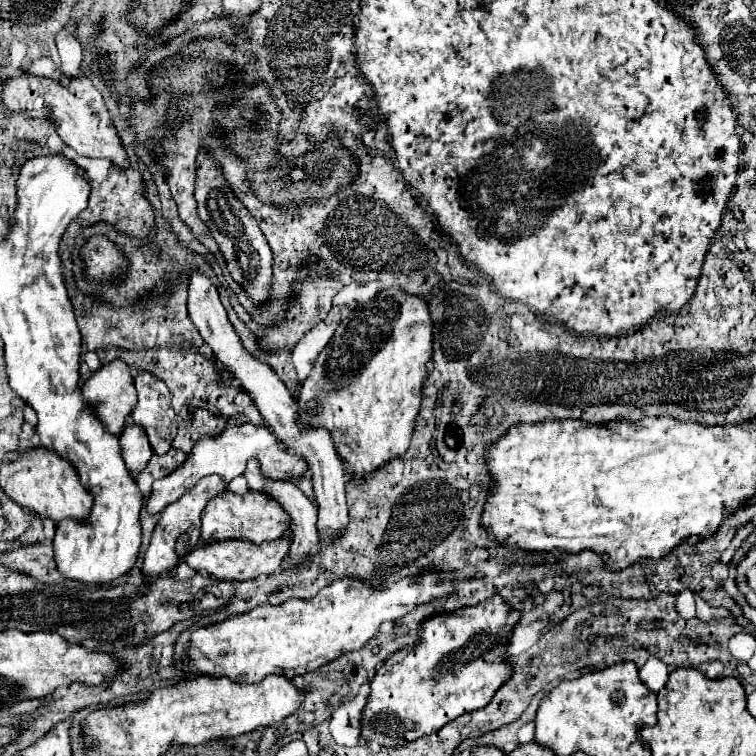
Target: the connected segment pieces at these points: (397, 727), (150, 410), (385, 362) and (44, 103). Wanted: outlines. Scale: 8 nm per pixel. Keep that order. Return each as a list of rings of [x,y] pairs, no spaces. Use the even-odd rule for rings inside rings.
[[[493,597],[477,607],[465,607],[447,615],[429,617],[423,623],[419,643],[411,649],[397,651],[377,669],[375,677],[371,679],[367,705],[361,713],[361,739],[381,747],[401,747],[423,735],[435,733],[463,713],[485,707],[495,695],[497,687],[509,679],[509,667],[505,665],[503,655],[507,637],[517,621],[517,613],[511,611],[509,605],[499,597]]]
[[[143,369],[137,371],[135,389],[137,405],[133,407],[131,417],[149,435],[153,451],[163,455],[169,451],[177,435],[177,419],[171,407],[171,393],[159,377]]]
[[[383,289],[379,291],[371,301],[367,301],[365,305],[353,309],[337,327],[331,343],[319,353],[317,361],[313,363],[313,371],[311,375],[307,377],[307,381],[301,385],[301,393],[299,393],[299,411],[303,411],[303,423],[315,423],[319,427],[327,427],[333,435],[333,441],[335,441],[335,447],[337,447],[337,453],[347,461],[349,465],[349,471],[355,473],[359,479],[361,477],[367,477],[369,473],[373,473],[377,467],[381,467],[383,463],[403,455],[409,447],[409,441],[411,441],[411,435],[413,435],[413,427],[415,427],[415,419],[417,419],[417,413],[419,413],[419,407],[421,407],[421,399],[423,399],[423,385],[429,377],[429,369],[427,369],[427,363],[431,361],[431,355],[433,355],[433,323],[431,323],[431,311],[429,311],[429,303],[419,297],[419,295],[411,295],[403,289]]]
[[[85,75],[79,79],[71,79],[67,85],[61,85],[59,79],[45,77],[15,77],[5,87],[5,105],[13,111],[29,111],[37,117],[49,117],[59,133],[59,137],[85,157],[107,157],[119,171],[129,169],[129,159],[121,137],[111,123],[109,111],[103,103],[101,93],[95,89],[91,79]]]

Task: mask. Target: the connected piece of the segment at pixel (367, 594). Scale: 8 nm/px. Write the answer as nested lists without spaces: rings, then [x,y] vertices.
[[[437,571],[403,577],[383,589],[361,577],[341,577],[311,599],[259,605],[245,615],[233,615],[221,623],[195,629],[185,655],[189,665],[183,665],[183,671],[215,677],[225,675],[243,683],[257,683],[269,673],[281,673],[287,677],[305,675],[347,651],[361,649],[385,621],[401,619],[417,605],[447,597],[453,591],[455,581],[443,579]]]

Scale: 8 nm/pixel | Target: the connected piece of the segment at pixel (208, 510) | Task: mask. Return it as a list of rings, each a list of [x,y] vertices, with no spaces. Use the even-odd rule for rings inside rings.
[[[249,491],[245,495],[223,493],[207,503],[201,513],[201,541],[209,543],[213,539],[247,539],[253,543],[263,543],[269,539],[281,539],[291,531],[291,517],[277,499],[269,499],[265,493]]]

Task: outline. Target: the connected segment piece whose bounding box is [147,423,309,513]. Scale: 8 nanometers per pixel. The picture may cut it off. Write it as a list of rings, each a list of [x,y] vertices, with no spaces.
[[[243,423],[237,427],[229,427],[223,431],[223,435],[217,437],[201,437],[197,441],[197,445],[193,447],[191,455],[187,457],[187,461],[175,469],[171,475],[159,479],[153,483],[153,493],[147,499],[147,511],[149,513],[159,513],[165,505],[177,501],[183,493],[187,493],[189,489],[193,489],[197,485],[197,481],[201,481],[207,475],[219,475],[223,477],[227,483],[241,475],[245,471],[245,463],[247,459],[257,457],[263,465],[263,475],[269,475],[271,479],[293,479],[293,477],[301,477],[309,471],[309,463],[305,457],[301,455],[293,455],[287,449],[279,447],[279,441],[275,439],[273,431],[265,425],[251,425],[251,423]]]

